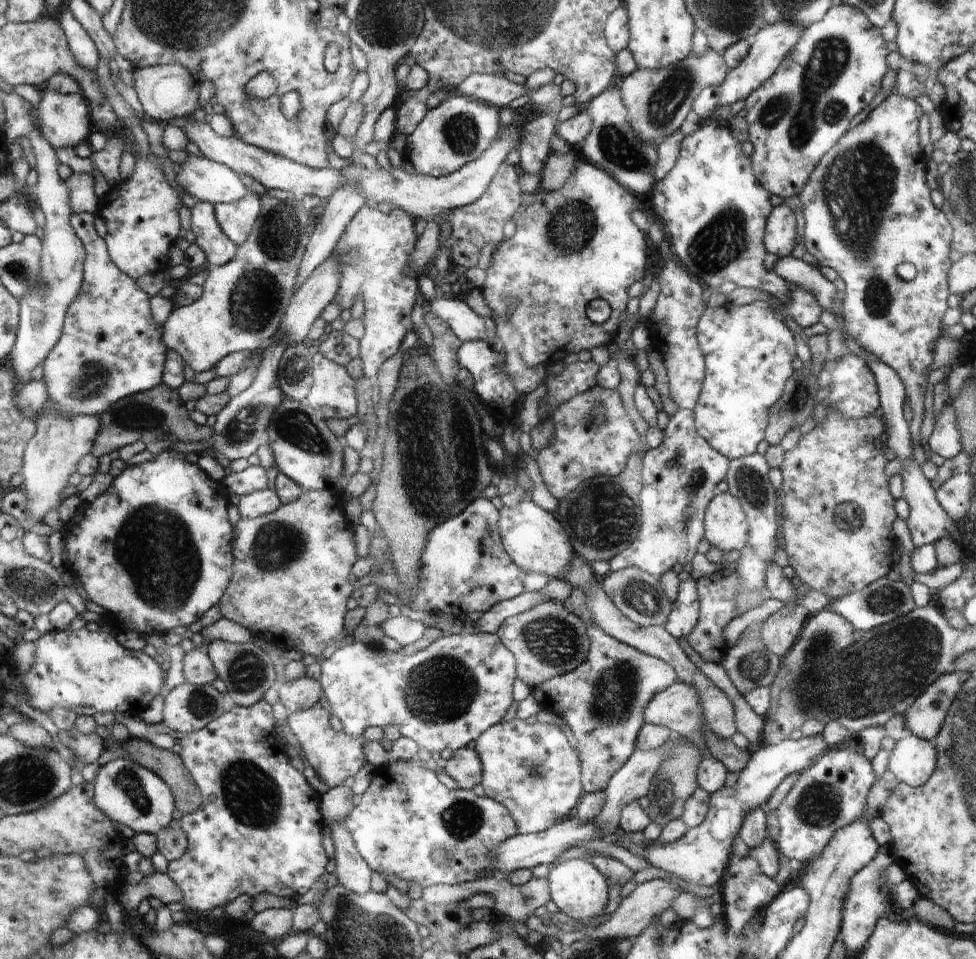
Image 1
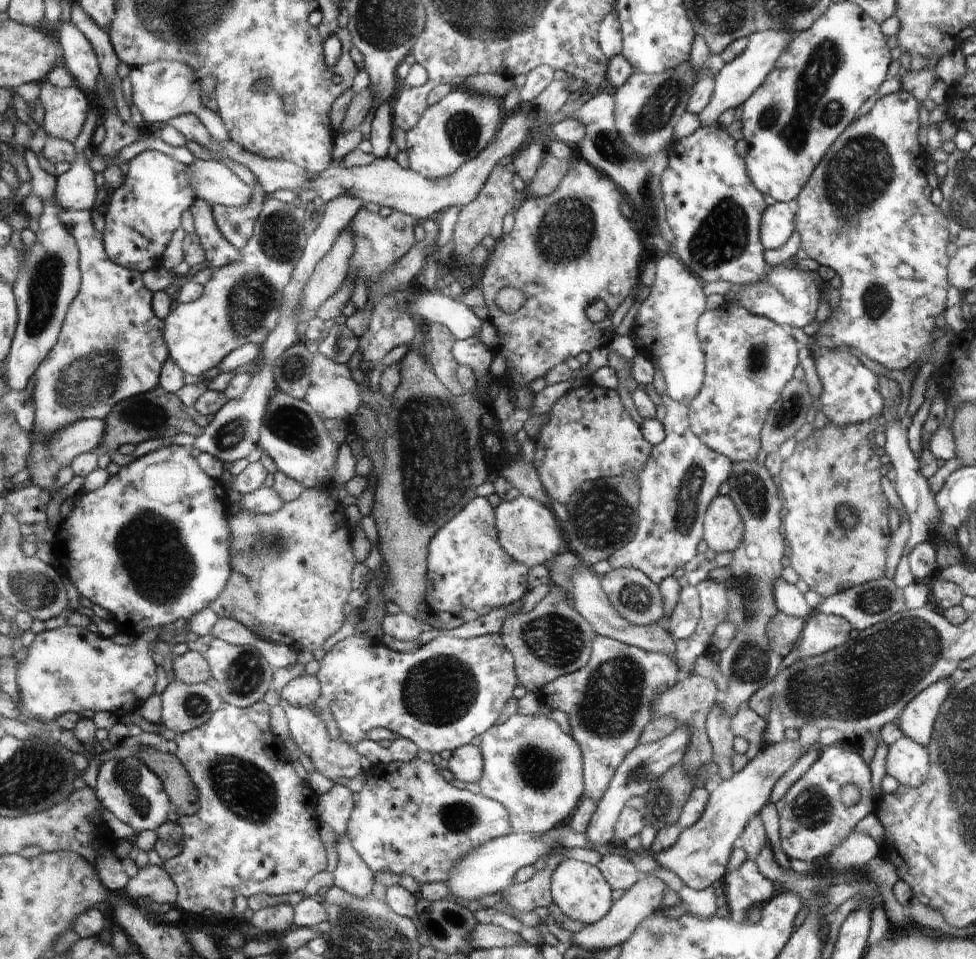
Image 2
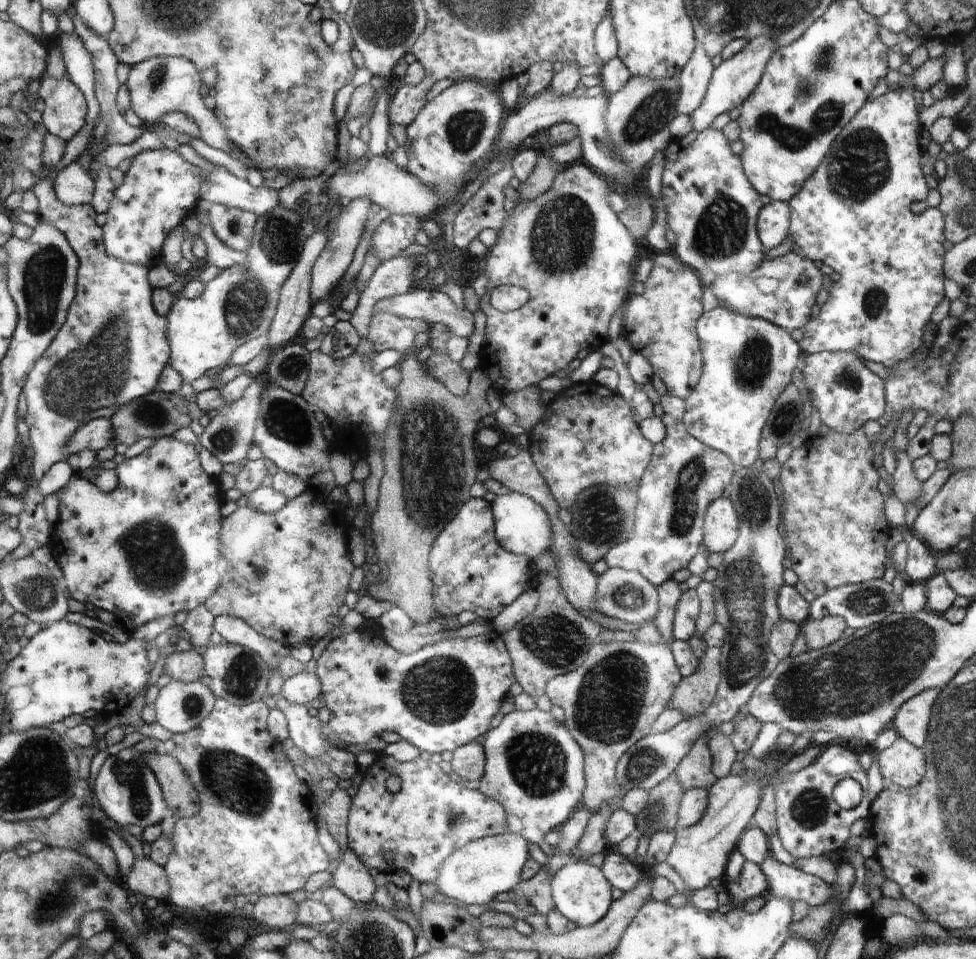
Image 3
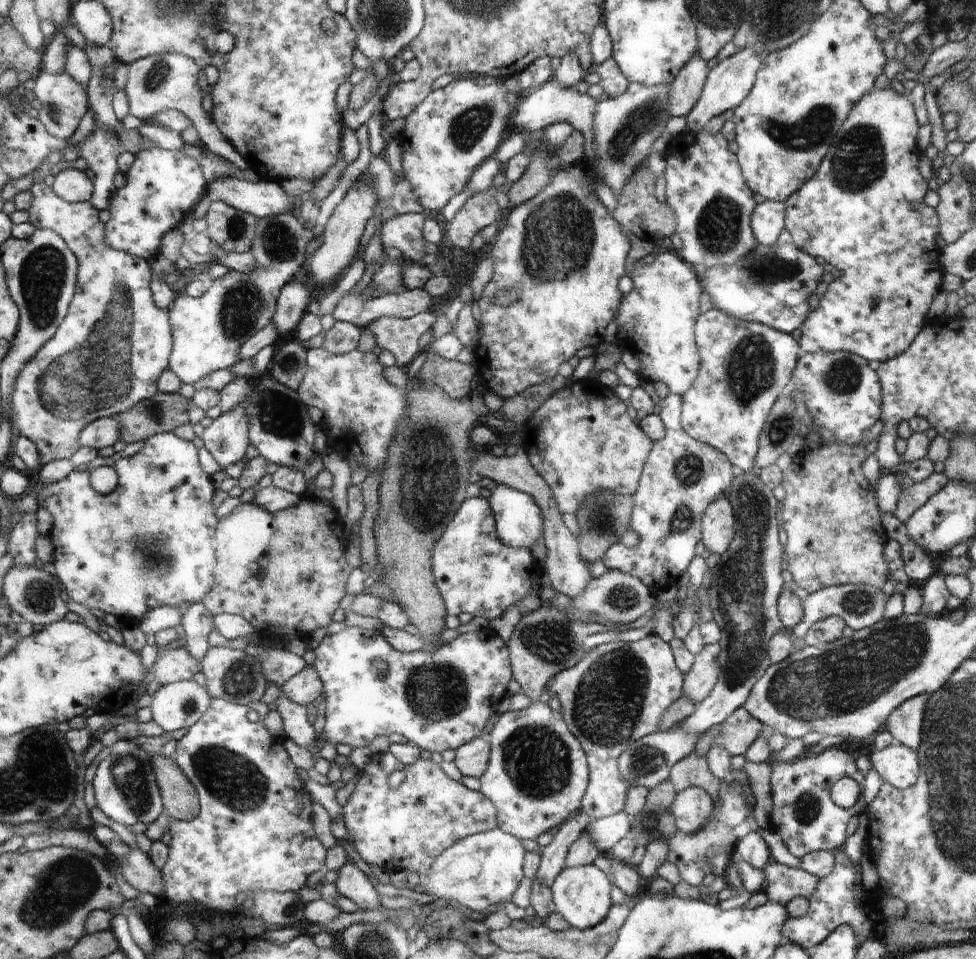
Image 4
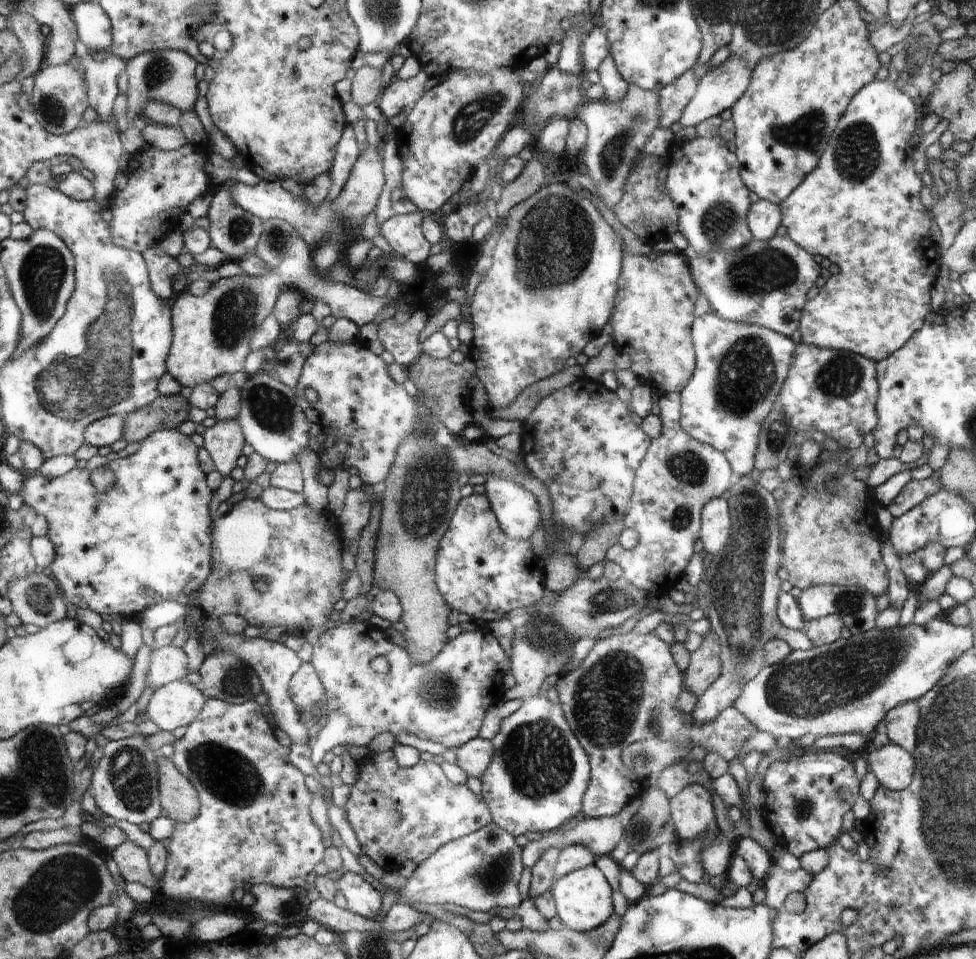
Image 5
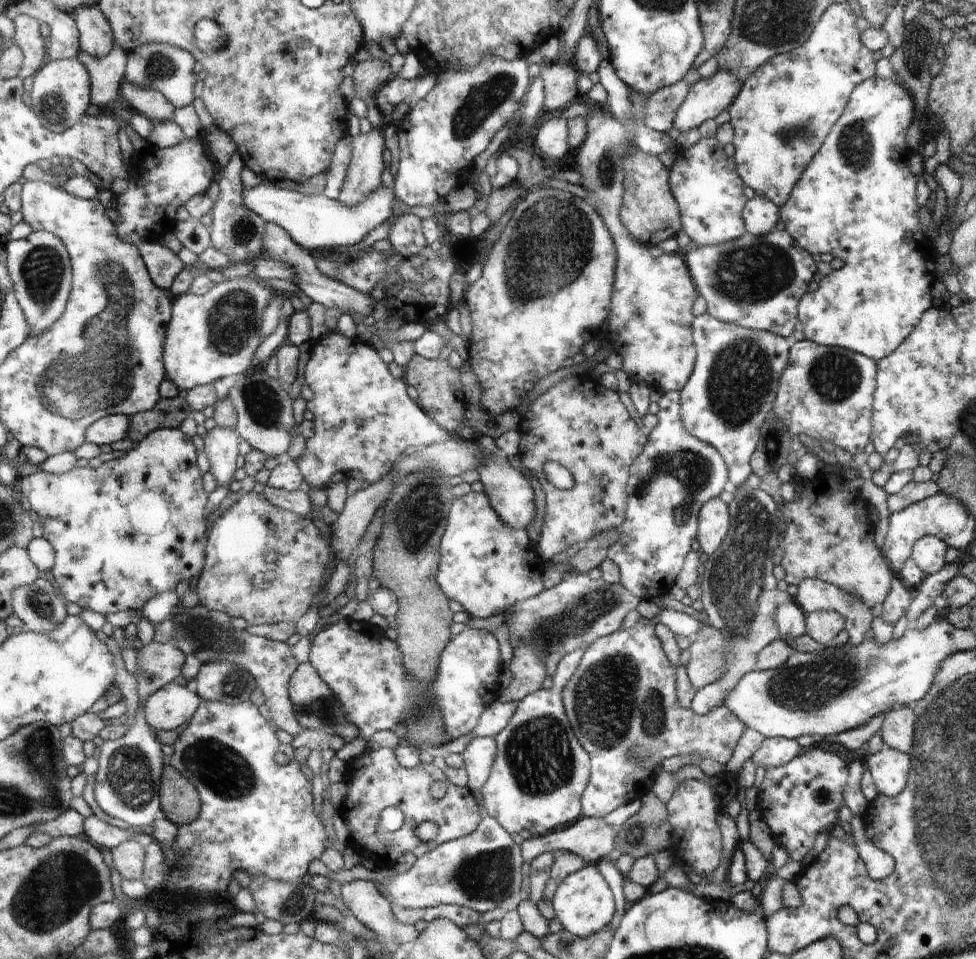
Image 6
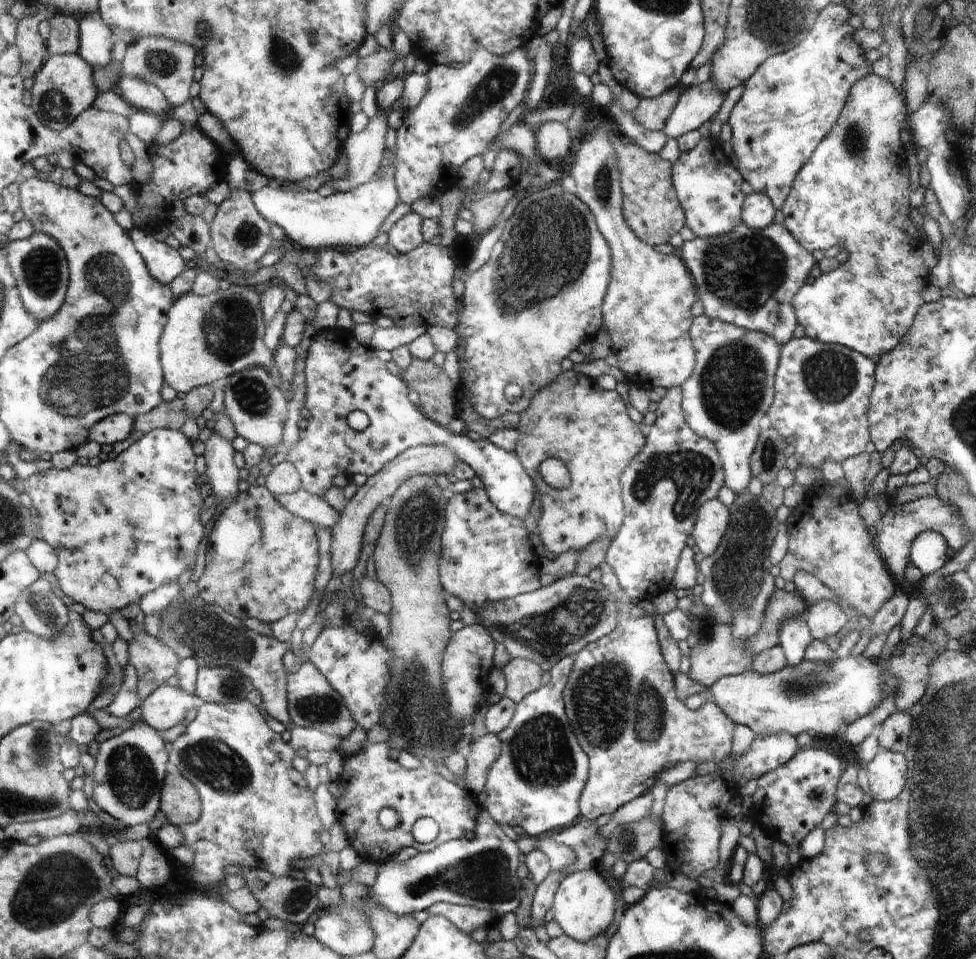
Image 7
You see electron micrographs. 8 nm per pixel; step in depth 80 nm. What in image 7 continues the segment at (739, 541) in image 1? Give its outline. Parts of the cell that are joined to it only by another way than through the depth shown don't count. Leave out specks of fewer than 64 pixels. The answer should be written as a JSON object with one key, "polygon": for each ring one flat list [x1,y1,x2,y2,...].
{"polygon":[[719,499,707,501,699,512,692,529,692,542,696,551,711,555,719,548,720,541,730,528,731,511]]}

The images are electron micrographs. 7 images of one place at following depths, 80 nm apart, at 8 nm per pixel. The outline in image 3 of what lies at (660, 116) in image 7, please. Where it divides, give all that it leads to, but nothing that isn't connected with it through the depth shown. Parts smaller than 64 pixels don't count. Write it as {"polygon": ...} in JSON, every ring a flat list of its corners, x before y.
{"polygon":[[698,43,686,68,678,74,679,85,682,87,679,90,678,114,690,116,700,106,714,69,705,46]]}

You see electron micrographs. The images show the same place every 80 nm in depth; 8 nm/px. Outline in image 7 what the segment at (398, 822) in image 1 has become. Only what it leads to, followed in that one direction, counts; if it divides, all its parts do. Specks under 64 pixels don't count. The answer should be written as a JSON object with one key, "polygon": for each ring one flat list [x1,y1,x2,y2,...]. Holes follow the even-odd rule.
{"polygon":[[366,740,357,754,343,758,343,772,337,780,344,792,337,803,335,815,344,827,350,846,363,861,381,865,395,860,400,850,407,847,413,847,418,853,431,851,443,842,461,839,476,831,480,805,471,792,423,766,414,770,402,768,397,760,390,758,388,750,386,743],[432,786,438,788,438,794,432,794],[382,808,396,809,400,814,398,828,382,830,378,822],[422,816,429,816,439,826,438,836,431,843,420,844,412,838,413,824]]}

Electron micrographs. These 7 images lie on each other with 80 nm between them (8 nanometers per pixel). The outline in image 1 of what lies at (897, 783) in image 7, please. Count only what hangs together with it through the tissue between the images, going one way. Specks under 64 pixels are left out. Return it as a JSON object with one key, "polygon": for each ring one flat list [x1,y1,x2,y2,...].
{"polygon":[[906,733,889,751,888,774,913,787,926,785,938,768,938,751,926,739]]}

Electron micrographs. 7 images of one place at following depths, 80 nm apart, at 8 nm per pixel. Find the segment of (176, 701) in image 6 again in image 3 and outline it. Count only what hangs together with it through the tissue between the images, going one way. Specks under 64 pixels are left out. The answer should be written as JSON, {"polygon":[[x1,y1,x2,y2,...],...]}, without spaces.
{"polygon":[[165,679,154,702,157,723,170,732,187,733,210,716,215,699,211,687,199,680,185,683]]}

